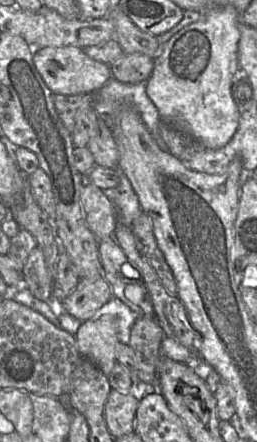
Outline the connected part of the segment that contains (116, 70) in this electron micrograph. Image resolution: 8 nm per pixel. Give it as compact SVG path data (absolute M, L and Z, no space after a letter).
M124 53L110 65L111 76L127 84L147 81L152 74L154 60L141 53Z

